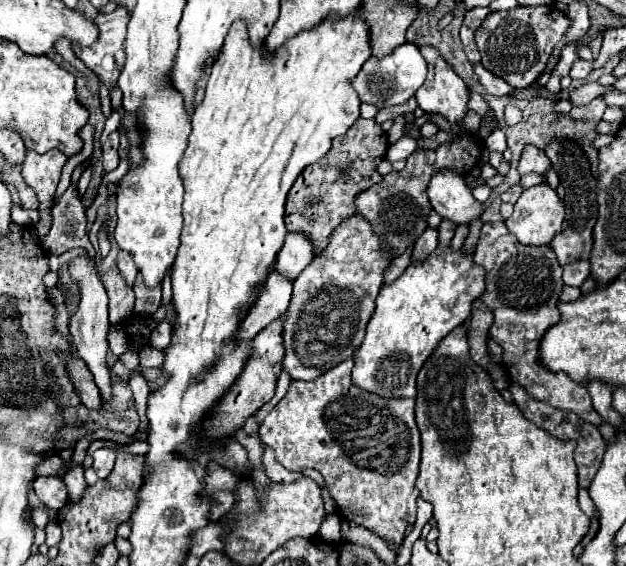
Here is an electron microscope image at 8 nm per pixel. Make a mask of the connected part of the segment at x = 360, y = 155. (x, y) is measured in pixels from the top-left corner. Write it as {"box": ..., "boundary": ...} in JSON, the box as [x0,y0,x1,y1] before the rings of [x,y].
{"box":[284,118,388,258],"boundary":[[[358,118],[344,136],[334,138],[330,152],[314,166],[308,166],[294,182],[288,194],[284,222],[288,232],[302,232],[310,238],[314,244],[314,258],[328,246],[330,234],[338,228],[338,224],[356,212],[354,196],[382,180],[382,176],[376,172],[376,166],[384,160],[386,148],[388,140],[384,130],[374,120]]]}

